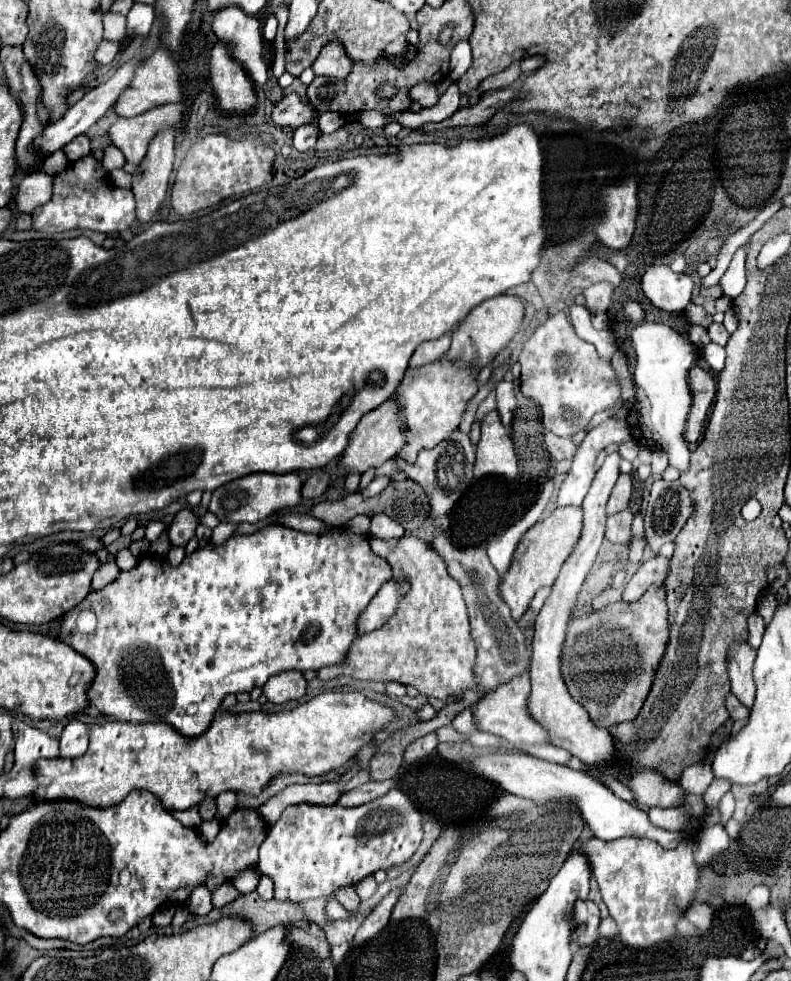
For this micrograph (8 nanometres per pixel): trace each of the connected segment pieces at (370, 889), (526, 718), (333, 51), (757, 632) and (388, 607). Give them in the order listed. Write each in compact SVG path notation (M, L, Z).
M368 876L368 878L364 878L362 882L356 884L356 892L358 892L360 898L370 898L370 896L374 894L374 890L376 890L376 880L374 880L374 876Z
M528 672L526 676L518 676L514 678L510 684L496 688L490 691L488 696L482 696L482 700L474 706L474 726L480 732L492 732L498 734L514 744L526 742L526 744L540 744L540 742L548 742L546 740L546 730L536 724L534 720L530 720L530 714L526 712L526 696L530 694L530 680L528 680Z
M330 42L320 52L320 56L312 64L312 68L314 68L316 76L332 76L332 78L344 80L350 74L352 60L346 56L344 48L338 42Z
M754 612L748 618L748 644L752 648L758 648L760 642L762 642L762 636L764 636L764 620L758 612Z
M394 580L386 582L380 588L380 592L372 598L372 602L358 616L358 620L356 620L358 636L368 634L374 628L380 628L394 614L394 608L398 608L402 592L404 592L404 588L400 584L396 584Z

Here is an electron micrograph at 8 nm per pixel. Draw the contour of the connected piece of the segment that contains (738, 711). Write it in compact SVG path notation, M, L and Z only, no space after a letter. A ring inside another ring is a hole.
M732 692L726 696L726 708L728 708L732 720L744 720L744 718L748 718L748 708L744 708L740 704L740 700Z

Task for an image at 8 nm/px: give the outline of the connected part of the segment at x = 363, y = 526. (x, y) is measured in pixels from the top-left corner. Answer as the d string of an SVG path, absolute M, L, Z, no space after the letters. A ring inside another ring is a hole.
M356 516L352 518L346 528L350 532L358 532L358 534L368 534L370 532L370 516Z

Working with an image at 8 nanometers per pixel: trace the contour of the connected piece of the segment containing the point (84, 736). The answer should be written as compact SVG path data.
M70 720L60 736L60 756L78 758L88 748L88 726L80 720Z

